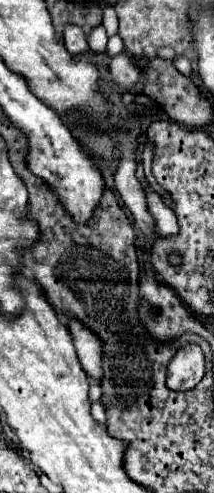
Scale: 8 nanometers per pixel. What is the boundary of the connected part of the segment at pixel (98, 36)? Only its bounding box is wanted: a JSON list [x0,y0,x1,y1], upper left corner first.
[88,25,108,53]

